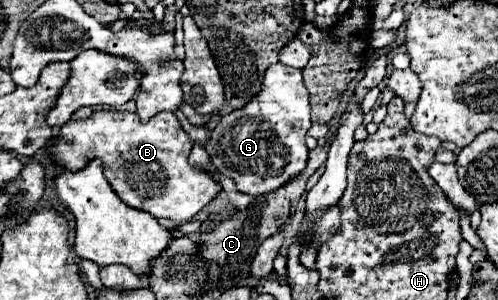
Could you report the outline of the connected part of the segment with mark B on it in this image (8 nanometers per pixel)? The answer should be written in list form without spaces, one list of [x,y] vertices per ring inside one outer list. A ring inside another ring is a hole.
[[[111,109],[95,111],[81,121],[67,121],[51,145],[51,155],[67,169],[81,169],[87,159],[99,157],[107,181],[129,207],[147,211],[157,219],[165,217],[185,223],[223,189],[207,171],[187,163],[191,147],[193,141],[183,131],[175,113],[163,111],[151,117],[151,121],[141,123],[137,113]]]

